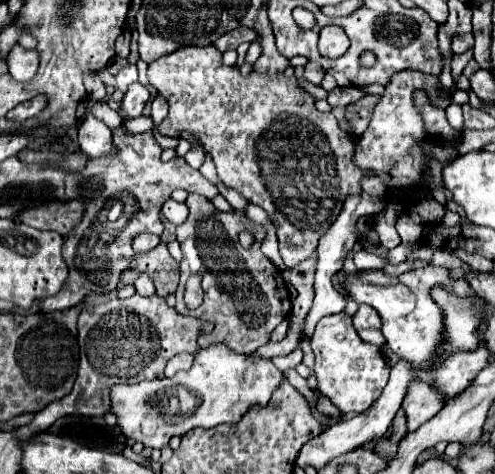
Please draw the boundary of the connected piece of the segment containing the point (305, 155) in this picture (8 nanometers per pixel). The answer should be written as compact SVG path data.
M184 46L154 60L148 66L148 80L170 104L170 112L158 128L160 134L178 136L186 130L204 144L204 150L214 158L218 178L248 202L268 212L276 224L280 254L288 268L294 268L316 252L320 236L334 224L338 212L342 212L346 196L362 194L360 182L372 178L370 172L362 172L354 164L354 144L338 126L334 114L318 112L314 98L300 90L294 78L266 78L258 74L242 78L238 70L222 64L222 54L214 46Z

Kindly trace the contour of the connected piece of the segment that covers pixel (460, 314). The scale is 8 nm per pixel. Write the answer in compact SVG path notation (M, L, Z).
M434 288L434 300L446 310L446 344L440 348L440 354L454 350L474 350L478 344L476 338L476 318L470 312L466 300L450 296L442 288Z

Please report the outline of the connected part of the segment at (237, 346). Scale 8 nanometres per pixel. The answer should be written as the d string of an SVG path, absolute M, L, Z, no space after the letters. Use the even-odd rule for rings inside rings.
M188 194L186 206L190 210L188 220L176 228L176 238L184 254L180 262L176 310L214 322L214 332L198 338L200 346L208 348L210 344L226 344L238 354L252 354L270 342L272 330L288 316L292 308L292 300L280 270L260 252L264 230L244 216L240 218L238 214L216 210L208 198L198 194ZM242 230L252 230L256 236L256 242L250 250L242 248L238 242L238 234ZM194 274L200 274L202 278L204 302L196 310L186 310L184 286L186 280Z

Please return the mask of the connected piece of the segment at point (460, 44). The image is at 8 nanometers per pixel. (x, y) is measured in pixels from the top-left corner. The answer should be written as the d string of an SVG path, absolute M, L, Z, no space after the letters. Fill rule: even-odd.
M458 34L458 36L452 38L452 50L454 50L454 54L462 54L462 52L466 52L472 46L474 46L472 34Z

